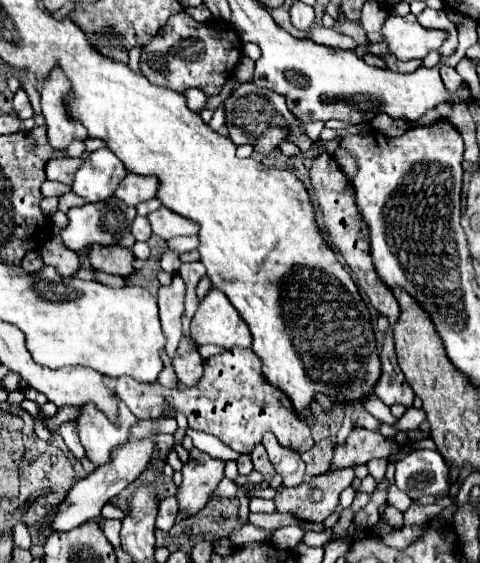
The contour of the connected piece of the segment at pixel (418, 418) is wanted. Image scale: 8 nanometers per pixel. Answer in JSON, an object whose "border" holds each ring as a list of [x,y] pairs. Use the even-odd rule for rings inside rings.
{"border":[[[411,407],[411,409],[405,411],[405,415],[403,415],[401,419],[397,419],[395,429],[407,433],[407,431],[419,429],[419,425],[421,425],[423,421],[425,421],[425,413],[423,413],[423,409],[415,409],[415,407]]]}

